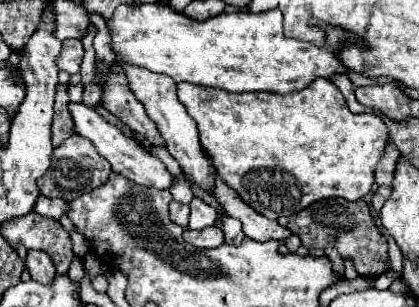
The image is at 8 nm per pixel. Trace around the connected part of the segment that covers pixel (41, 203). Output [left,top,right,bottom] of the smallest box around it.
[35,196,69,220]

